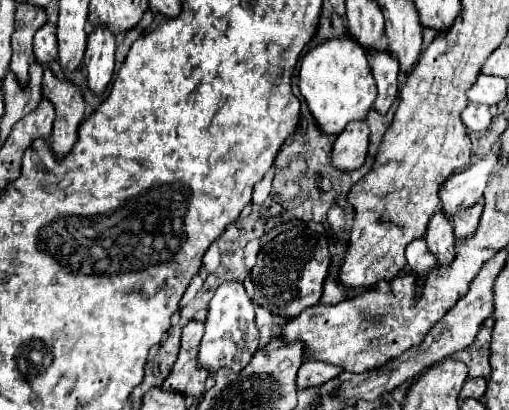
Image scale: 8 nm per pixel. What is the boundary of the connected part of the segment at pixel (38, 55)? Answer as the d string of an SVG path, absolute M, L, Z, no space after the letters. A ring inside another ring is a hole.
M45 23L45 25L37 31L35 43L33 43L33 55L35 55L35 61L39 61L41 65L49 65L51 61L55 61L55 57L57 57L55 25Z

